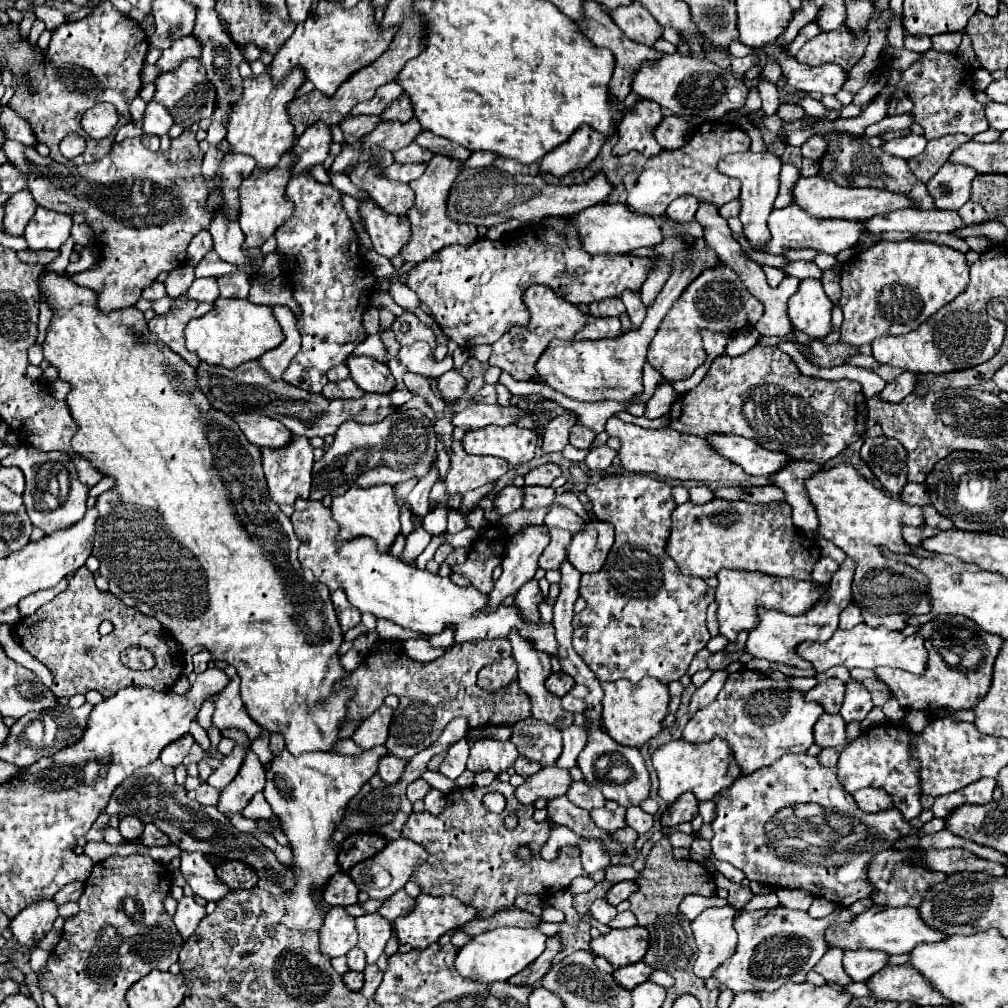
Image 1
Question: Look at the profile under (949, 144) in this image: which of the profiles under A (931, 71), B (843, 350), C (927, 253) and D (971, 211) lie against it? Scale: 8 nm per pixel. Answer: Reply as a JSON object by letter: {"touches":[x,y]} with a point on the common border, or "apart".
{"A":{"touches":[950,134]},"B":"apart","C":"apart","D":"apart"}

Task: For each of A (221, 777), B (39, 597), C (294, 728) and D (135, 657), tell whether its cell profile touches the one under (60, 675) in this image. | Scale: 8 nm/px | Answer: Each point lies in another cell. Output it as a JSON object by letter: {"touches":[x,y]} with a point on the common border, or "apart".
{"A":"apart","B":{"touches":[49,601]},"C":{"touches":[148,615]},"D":{"touches":[137,669]}}

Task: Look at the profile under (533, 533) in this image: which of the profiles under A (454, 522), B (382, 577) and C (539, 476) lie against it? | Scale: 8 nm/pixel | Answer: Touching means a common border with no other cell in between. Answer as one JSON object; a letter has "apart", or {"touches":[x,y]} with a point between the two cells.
{"A":"apart","B":{"touches":[485,605]},"C":"apart"}

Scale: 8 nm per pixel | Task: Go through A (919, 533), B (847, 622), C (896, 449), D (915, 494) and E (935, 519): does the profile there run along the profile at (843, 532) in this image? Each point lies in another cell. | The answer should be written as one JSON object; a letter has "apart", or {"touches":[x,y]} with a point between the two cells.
{"A":{"touches":[910,525]},"B":{"touches":[861,609]},"C":{"touches":[887,491]},"D":{"touches":[907,503]},"E":{"touches":[922,514]}}

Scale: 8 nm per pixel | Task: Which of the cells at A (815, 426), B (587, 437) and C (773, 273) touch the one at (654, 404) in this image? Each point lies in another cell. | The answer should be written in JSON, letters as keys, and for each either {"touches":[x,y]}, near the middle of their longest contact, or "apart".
{"A":{"touches":[673,403]},"B":"apart","C":"apart"}

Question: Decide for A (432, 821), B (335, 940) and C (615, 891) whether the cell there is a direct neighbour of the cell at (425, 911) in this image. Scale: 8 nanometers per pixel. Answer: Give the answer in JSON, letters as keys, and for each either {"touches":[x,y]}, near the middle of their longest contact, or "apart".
{"A":{"touches":[455,898]},"B":"apart","C":"apart"}

